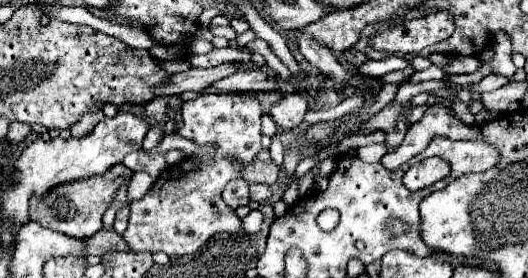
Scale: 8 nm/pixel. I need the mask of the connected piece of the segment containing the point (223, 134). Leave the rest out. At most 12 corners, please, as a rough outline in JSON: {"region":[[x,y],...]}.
{"region":[[254,92],[200,94],[178,134],[214,154],[166,168],[130,202],[134,252],[188,256],[242,232],[222,200],[254,162]]}

